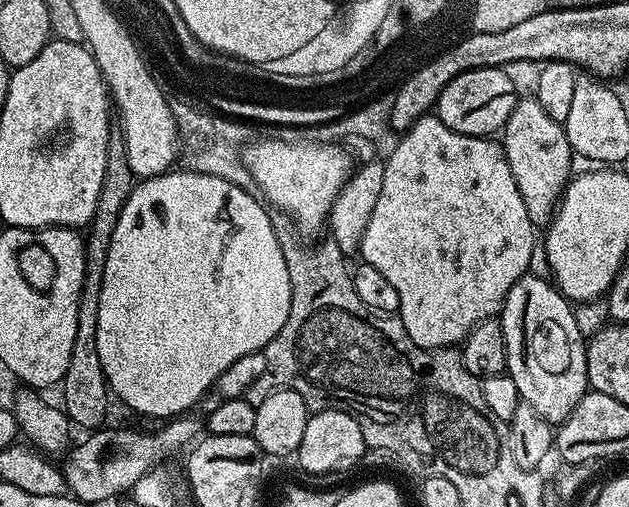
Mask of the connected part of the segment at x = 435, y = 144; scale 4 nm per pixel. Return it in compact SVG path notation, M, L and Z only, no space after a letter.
M436 113L422 115L408 131L402 133L397 140L397 147L384 159L383 189L379 191L379 200L375 204L375 212L371 212L371 220L367 223L367 232L363 232L363 240L359 251L361 262L371 264L399 292L399 317L407 336L419 344L424 350L443 350L464 343L468 334L479 323L488 318L497 318L501 313L501 303L507 292L515 283L529 273L531 256L535 245L535 228L531 224L531 216L527 216L527 208L523 204L523 196L519 196L519 184L515 184L515 176L511 176L511 164L507 164L504 145L492 137L476 138L455 132L437 118Z

